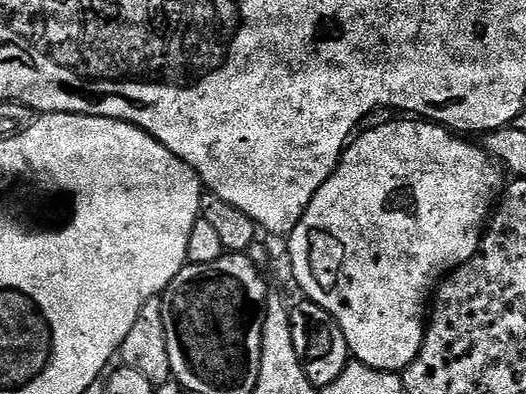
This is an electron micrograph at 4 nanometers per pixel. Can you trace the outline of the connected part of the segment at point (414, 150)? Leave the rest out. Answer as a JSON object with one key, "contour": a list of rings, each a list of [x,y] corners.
{"contour":[[[421,118],[398,119],[402,120],[378,124],[375,128],[368,129],[363,136],[355,135],[347,143],[346,150],[338,161],[338,169],[326,179],[320,190],[316,190],[304,218],[300,218],[297,226],[290,231],[288,265],[290,264],[291,270],[294,271],[295,282],[302,287],[301,295],[313,304],[319,304],[324,310],[328,310],[328,314],[332,314],[332,318],[336,318],[340,330],[344,330],[344,338],[348,338],[351,357],[357,363],[367,364],[369,368],[376,368],[379,372],[401,373],[416,359],[418,351],[422,348],[432,293],[443,278],[477,254],[483,231],[504,191],[504,172],[485,147],[478,145],[477,148],[476,145],[469,144],[466,141],[469,139],[455,134],[447,127]]]}

